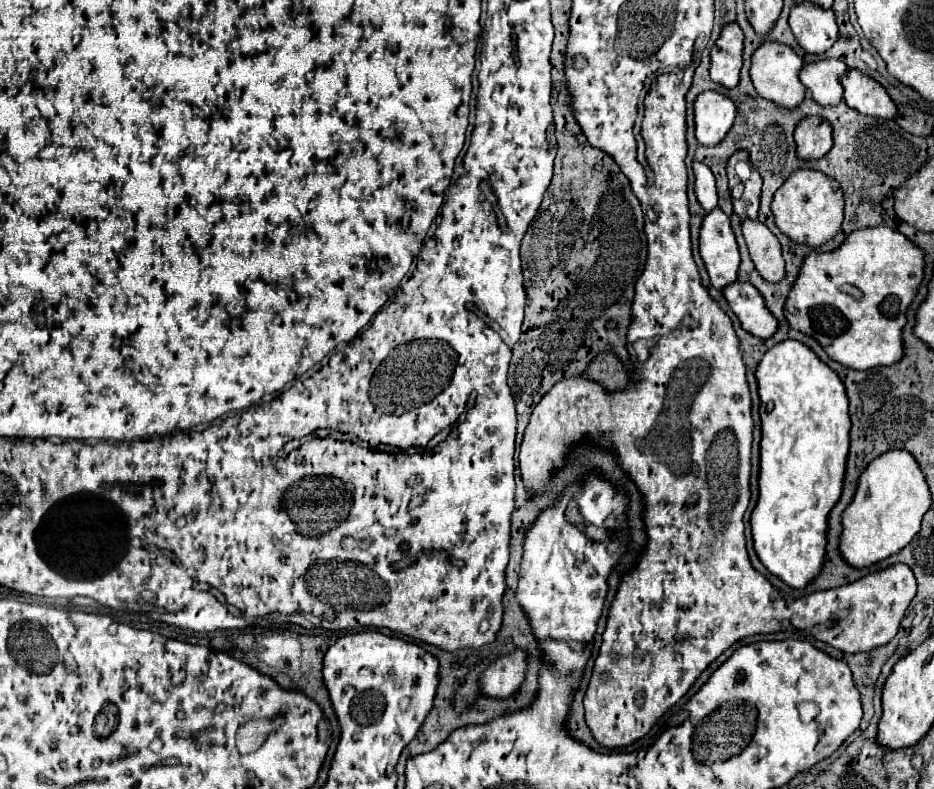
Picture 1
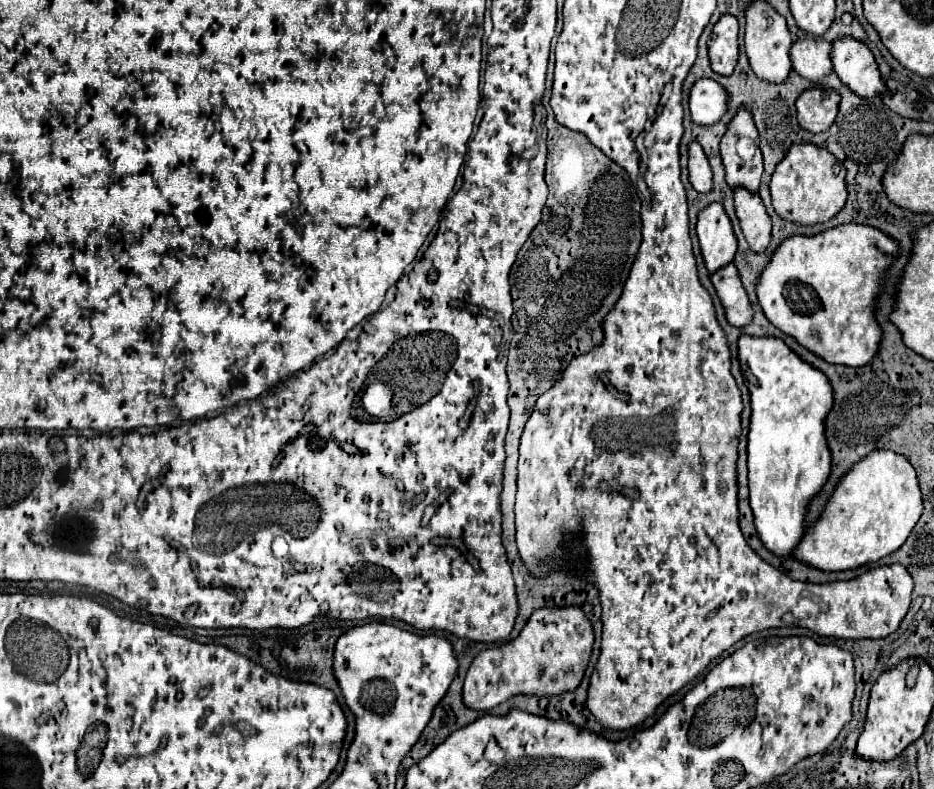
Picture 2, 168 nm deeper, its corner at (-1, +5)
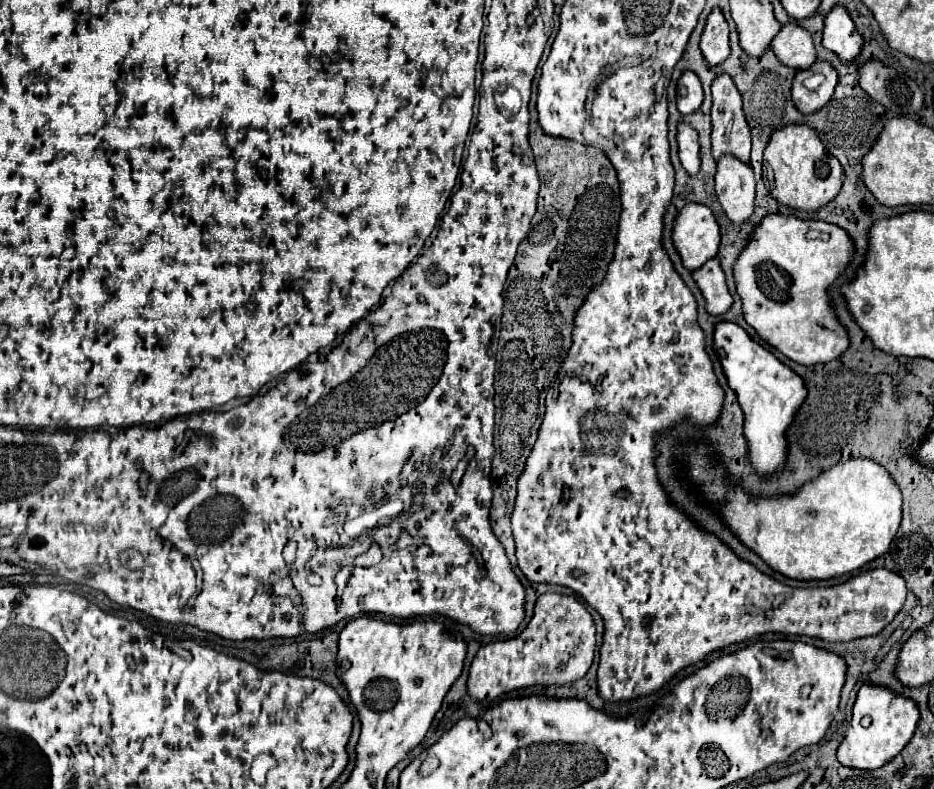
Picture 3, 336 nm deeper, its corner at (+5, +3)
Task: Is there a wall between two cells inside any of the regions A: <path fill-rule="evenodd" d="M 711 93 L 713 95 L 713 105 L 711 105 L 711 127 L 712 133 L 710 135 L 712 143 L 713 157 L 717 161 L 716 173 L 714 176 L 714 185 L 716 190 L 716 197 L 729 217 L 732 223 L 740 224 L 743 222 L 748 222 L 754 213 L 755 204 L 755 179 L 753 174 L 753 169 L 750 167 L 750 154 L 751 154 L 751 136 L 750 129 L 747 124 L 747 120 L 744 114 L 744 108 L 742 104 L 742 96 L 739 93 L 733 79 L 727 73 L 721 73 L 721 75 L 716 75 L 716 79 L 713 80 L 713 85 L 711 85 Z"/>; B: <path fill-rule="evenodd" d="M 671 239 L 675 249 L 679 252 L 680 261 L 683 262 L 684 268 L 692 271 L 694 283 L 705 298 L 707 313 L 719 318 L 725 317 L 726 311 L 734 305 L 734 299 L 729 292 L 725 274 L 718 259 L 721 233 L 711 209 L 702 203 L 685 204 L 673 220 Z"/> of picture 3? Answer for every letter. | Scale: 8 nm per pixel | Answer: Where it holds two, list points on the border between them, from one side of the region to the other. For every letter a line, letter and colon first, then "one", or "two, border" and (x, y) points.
A: two, border (715, 159), (728, 153), (741, 161), (749, 163)
B: two, border (717, 256), (709, 258), (692, 272)

